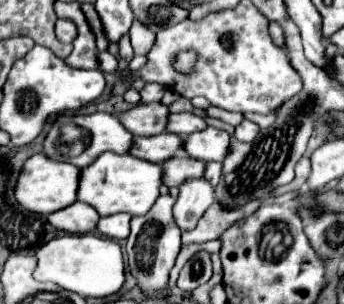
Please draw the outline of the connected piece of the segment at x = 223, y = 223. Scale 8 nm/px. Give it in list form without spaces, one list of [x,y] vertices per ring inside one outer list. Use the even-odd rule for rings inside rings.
[[[254,199],[254,201],[248,201],[246,205],[242,205],[240,209],[228,209],[228,207],[220,205],[218,201],[214,201],[212,207],[198,221],[198,227],[182,233],[182,244],[218,239],[218,235],[224,229],[228,229],[228,225],[232,225],[232,221],[238,221],[240,217],[248,217],[248,213],[254,213],[260,207],[260,203],[262,203],[260,199]]]

